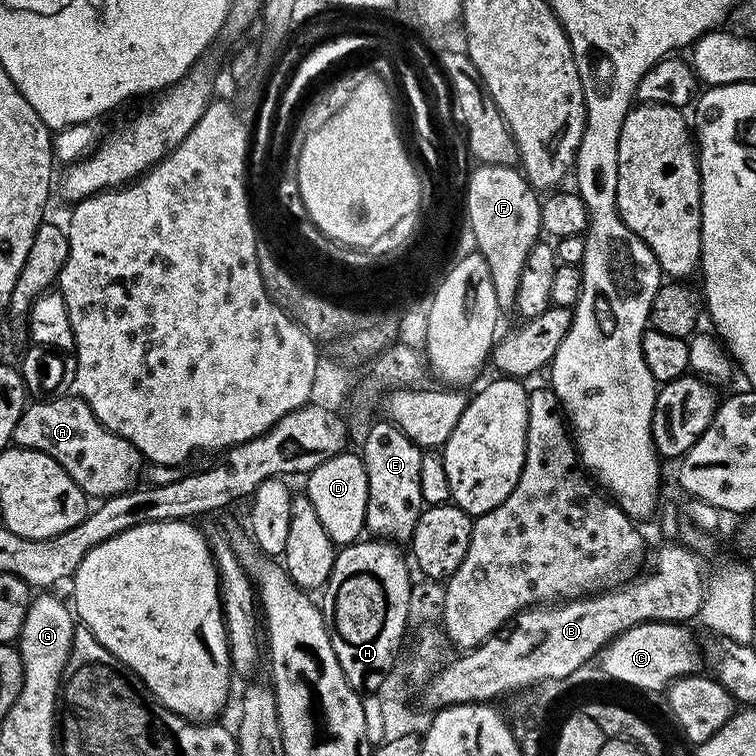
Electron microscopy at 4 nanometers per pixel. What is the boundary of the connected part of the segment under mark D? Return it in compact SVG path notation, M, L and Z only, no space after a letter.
M352 450L339 452L334 458L326 458L322 466L307 473L306 494L314 506L318 519L326 534L330 534L333 544L343 546L359 541L365 535L366 504L368 502L368 483L366 466L359 455Z

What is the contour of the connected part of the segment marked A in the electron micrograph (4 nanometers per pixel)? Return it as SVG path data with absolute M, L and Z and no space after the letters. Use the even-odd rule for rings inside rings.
M72 394L64 398L58 397L46 398L44 402L34 402L25 407L22 418L15 426L13 443L17 447L34 449L54 458L70 474L71 480L90 498L116 496L120 492L129 492L137 487L139 480L136 479L142 476L142 457L138 449L126 438L109 431L90 410L89 404L80 397Z

